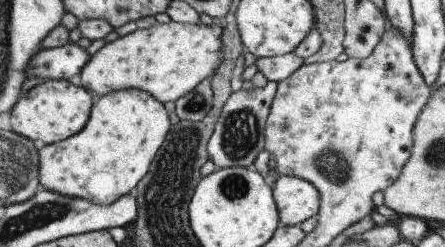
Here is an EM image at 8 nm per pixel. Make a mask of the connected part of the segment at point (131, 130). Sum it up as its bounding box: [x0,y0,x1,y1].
[38,89,169,206]

